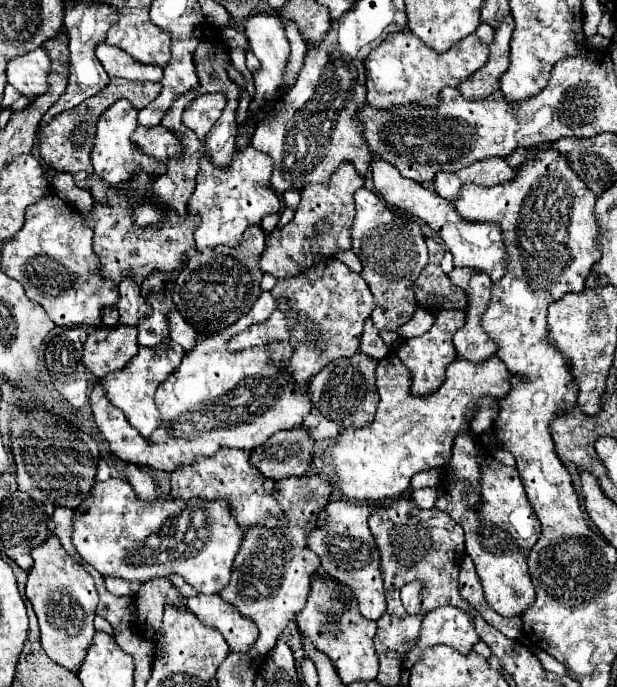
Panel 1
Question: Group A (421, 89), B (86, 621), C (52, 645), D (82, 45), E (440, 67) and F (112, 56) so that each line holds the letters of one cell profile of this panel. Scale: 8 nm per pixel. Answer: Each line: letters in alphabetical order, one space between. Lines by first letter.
A E
B C
D
F

